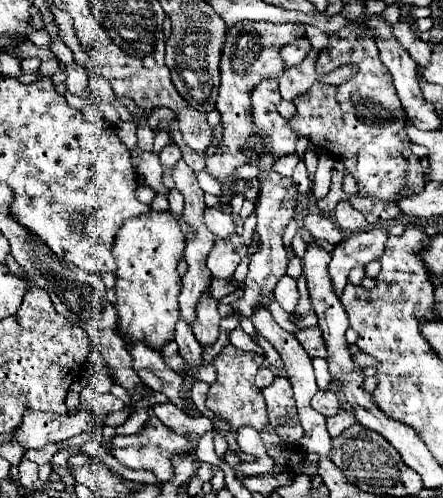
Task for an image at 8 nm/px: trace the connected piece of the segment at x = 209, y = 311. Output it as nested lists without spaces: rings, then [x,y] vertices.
[[[206,290],[198,304],[196,304],[196,320],[192,324],[194,336],[202,346],[210,346],[218,340],[218,330],[220,330],[220,312],[218,312],[218,300],[210,296],[210,290]]]

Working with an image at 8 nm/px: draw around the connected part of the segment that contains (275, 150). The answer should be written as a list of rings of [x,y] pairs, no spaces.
[[[264,80],[252,92],[252,116],[254,124],[262,136],[262,142],[256,144],[254,152],[248,152],[248,164],[260,160],[260,152],[272,152],[276,158],[296,150],[296,134],[288,126],[276,106],[280,102],[278,80]]]

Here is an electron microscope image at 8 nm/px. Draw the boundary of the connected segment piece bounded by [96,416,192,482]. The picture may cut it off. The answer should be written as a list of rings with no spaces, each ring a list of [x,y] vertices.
[[[150,416],[148,422],[142,426],[142,430],[138,434],[132,436],[114,436],[110,440],[100,440],[96,442],[96,448],[104,448],[108,450],[120,464],[134,468],[134,470],[150,470],[154,472],[160,482],[168,482],[172,478],[172,464],[170,464],[170,456],[172,454],[192,454],[192,444],[190,440],[186,440],[184,436],[178,436],[174,432],[170,432],[156,416]]]

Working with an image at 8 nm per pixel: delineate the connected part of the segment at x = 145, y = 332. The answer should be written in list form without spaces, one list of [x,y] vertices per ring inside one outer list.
[[[152,210],[148,216],[128,218],[114,236],[112,256],[116,260],[116,310],[124,336],[138,338],[144,344],[162,346],[174,338],[174,326],[180,318],[178,294],[180,276],[176,272],[184,252],[184,234],[172,212]]]

